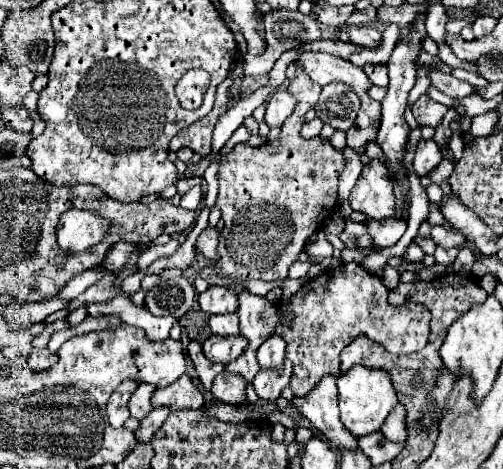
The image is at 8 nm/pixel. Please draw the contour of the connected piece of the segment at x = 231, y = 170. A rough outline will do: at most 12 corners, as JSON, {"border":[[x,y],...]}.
{"border":[[300,136],[278,138],[220,162],[218,274],[286,278],[338,202],[344,152]]}

